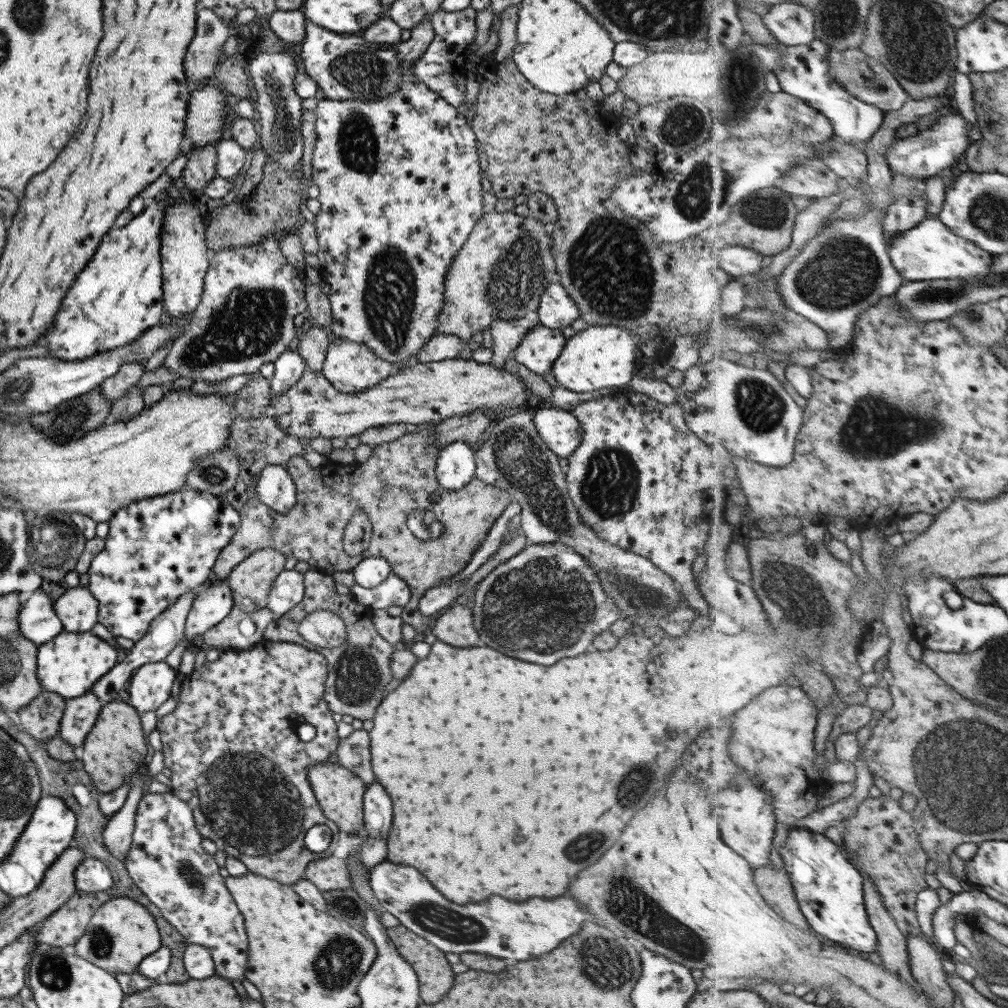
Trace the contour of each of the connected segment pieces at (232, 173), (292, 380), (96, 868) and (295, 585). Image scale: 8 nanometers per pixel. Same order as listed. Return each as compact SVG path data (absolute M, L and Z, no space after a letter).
M228 137L220 140L216 145L216 174L218 177L231 180L246 168L250 153L234 139Z
M283 352L274 361L275 371L269 378L271 394L282 394L292 388L306 369L304 359L298 352Z
M84 857L75 870L75 885L78 891L98 892L108 890L114 881L107 866L100 860Z
M283 570L272 583L267 607L275 617L286 614L294 608L305 593L304 577L296 570Z

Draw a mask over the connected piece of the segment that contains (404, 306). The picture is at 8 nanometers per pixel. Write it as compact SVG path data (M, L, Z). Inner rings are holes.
M427 16L416 28L411 30L411 37L406 41L400 41L395 48L399 64L403 67L403 79L399 89L392 93L390 97L380 97L373 101L366 100L330 100L322 99L317 103L315 110L315 133L314 153L312 159L312 183L316 184L320 190L317 199L322 208L316 214L316 234L320 251L316 254L319 258L320 271L325 276L325 283L330 285L331 302L331 325L332 333L348 341L363 343L378 358L383 358L388 362L395 362L399 366L398 371L405 364L418 355L430 339L433 338L437 329L438 315L444 306L444 280L448 267L452 264L460 248L466 243L468 237L473 232L478 219L482 217L483 196L480 163L478 152L476 151L477 138L475 132L466 122L466 116L455 106L448 104L437 92L430 90L428 86L416 77L413 73L413 62L423 57L424 51L433 41L433 23L431 16Z

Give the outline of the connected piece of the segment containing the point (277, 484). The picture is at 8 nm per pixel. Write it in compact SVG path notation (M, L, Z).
M266 465L257 483L257 497L277 513L286 514L297 502L297 489L285 465Z

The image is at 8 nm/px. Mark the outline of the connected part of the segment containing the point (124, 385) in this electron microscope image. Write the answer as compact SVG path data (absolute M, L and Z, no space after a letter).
M134 361L133 363L124 363L116 374L110 375L100 385L103 395L114 402L118 397L127 393L132 387L138 384L142 373L144 372L144 361Z

